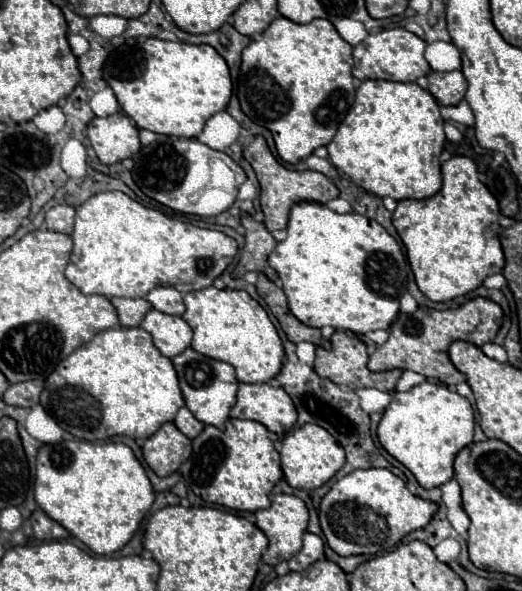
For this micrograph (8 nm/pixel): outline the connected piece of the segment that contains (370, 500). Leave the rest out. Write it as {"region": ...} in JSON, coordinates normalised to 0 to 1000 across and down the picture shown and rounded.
{"region":[[[682,794],[648,810],[617,841],[609,878],[625,919],[648,939],[728,939],[751,932],[785,898],[816,892],[835,861],[835,851],[789,838],[743,794]]]}

